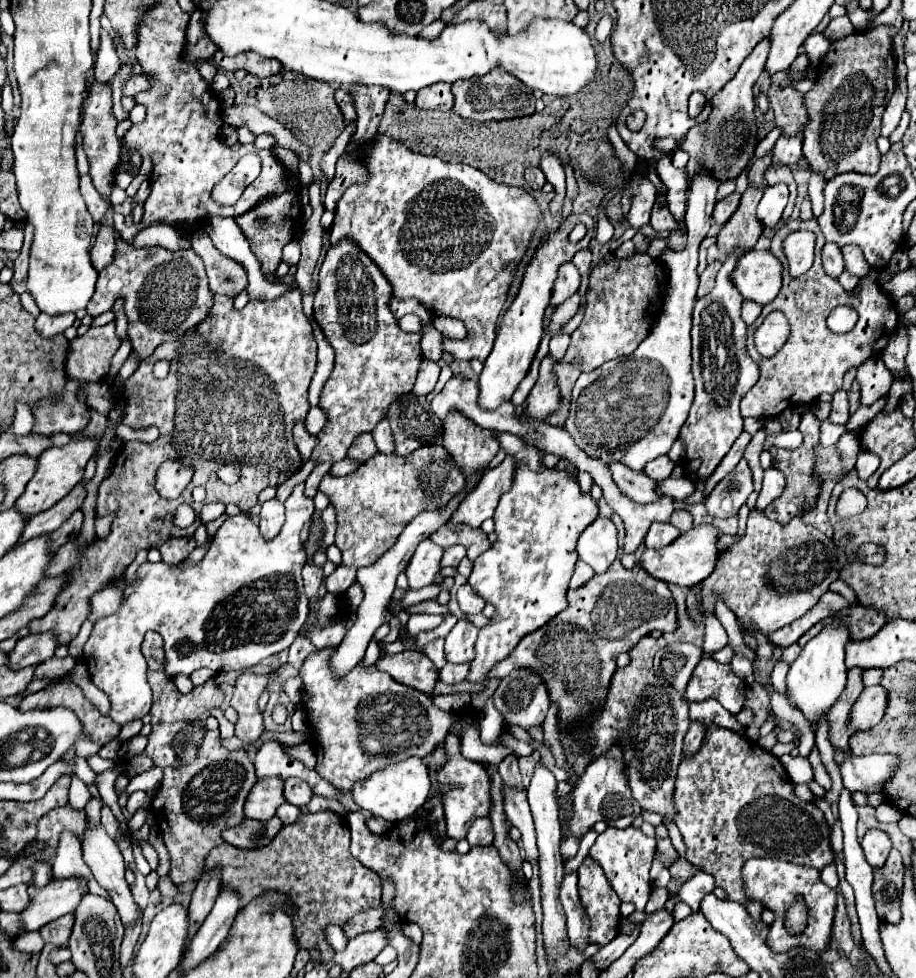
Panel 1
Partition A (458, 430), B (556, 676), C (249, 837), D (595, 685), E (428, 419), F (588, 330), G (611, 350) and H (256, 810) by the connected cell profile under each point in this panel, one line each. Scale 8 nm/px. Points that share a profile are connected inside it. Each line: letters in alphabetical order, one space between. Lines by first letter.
A
B D
C
E
F G
H

